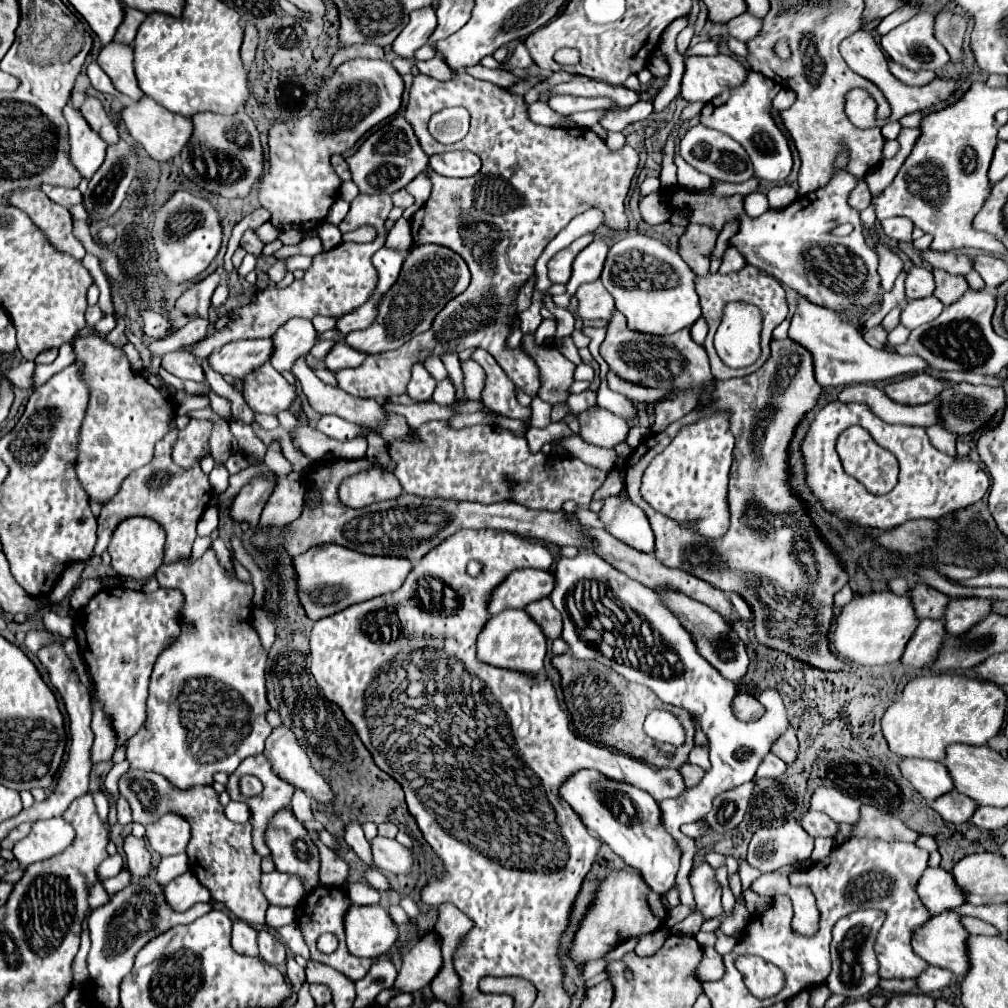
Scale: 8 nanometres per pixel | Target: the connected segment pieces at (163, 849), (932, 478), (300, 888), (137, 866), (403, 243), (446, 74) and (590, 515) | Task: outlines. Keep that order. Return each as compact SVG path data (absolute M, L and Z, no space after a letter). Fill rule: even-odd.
M164 815L156 825L146 827L150 849L160 857L184 853L190 839L190 825L178 815Z
M832 401L824 409L820 409L816 413L814 421L810 423L810 429L808 429L806 437L804 437L802 453L804 453L804 463L806 463L806 485L812 491L812 495L822 503L822 507L828 513L832 513L834 517L838 517L844 523L854 523L854 525L858 525L862 529L880 529L882 531L882 529L892 529L896 525L902 525L904 521L910 521L910 519L920 519L920 517L938 519L938 517L942 517L942 515L946 515L946 513L950 513L954 509L960 509L960 507L966 507L966 505L972 505L972 503L980 501L986 495L988 487L991 486L990 478L980 469L978 463L970 461L970 459L960 459L960 457L956 459L956 457L950 457L946 453L940 453L930 443L924 427L884 423L864 403ZM850 425L860 425L860 427L868 429L868 433L874 437L874 441L878 441L880 447L886 447L888 451L892 451L892 455L898 459L900 477L898 477L896 487L890 493L874 495L874 493L866 491L866 487L860 485L856 479L848 477L846 471L842 469L840 457L838 457L838 453L834 449L834 435L840 435Z
M277 870L272 873L262 873L260 891L266 895L270 905L280 905L280 907L298 907L298 903L302 903L302 899L306 897L304 885L298 877Z
M134 835L126 837L124 853L126 853L126 865L132 871L134 879L142 879L150 875L150 851L144 839L136 839Z
M400 217L394 227L388 231L388 237L386 237L386 243L384 247L390 247L390 249L396 249L396 251L406 251L408 247L412 245L412 235L410 235L410 223Z
M434 55L428 61L416 61L416 67L422 75L428 75L428 77L434 77L440 81L448 81L454 77L454 71L450 71L450 67L438 55Z
M579 508L576 511L578 519L587 526L605 529L605 524L598 518L597 513L589 509Z

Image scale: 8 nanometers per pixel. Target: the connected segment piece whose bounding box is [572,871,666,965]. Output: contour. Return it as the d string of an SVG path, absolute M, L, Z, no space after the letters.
M612 871L602 883L596 901L592 903L588 915L582 921L580 931L576 933L572 959L576 965L594 961L604 957L610 949L626 941L628 937L635 937L640 933L656 931L666 917L666 911L660 903L660 895L650 891L650 887L640 879L634 871Z

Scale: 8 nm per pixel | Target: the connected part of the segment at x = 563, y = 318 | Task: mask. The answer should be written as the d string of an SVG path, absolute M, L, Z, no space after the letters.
M550 295L544 298L544 305L556 318L555 337L569 336L575 329L575 319L572 314L565 308L557 307Z

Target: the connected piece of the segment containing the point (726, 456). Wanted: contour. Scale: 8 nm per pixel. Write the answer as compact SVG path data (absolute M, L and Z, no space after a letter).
M716 413L694 425L684 427L672 443L658 453L644 471L642 497L660 513L680 519L682 523L696 523L694 529L702 537L721 537L729 527L729 508L726 491L732 465L734 437L728 429L728 415Z

